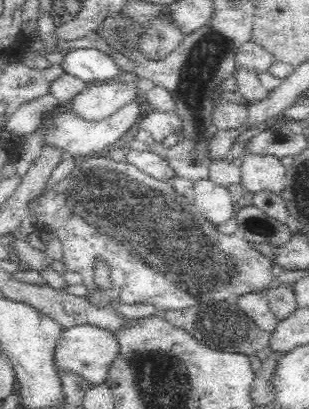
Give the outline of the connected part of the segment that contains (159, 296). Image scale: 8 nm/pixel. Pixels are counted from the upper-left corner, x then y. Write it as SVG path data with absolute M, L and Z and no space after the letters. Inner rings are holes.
M92 156L79 159L66 179L61 180L58 185L52 186L45 196L36 197L35 200L31 202L31 206L28 207L29 212L33 211L33 213L37 213L37 228L40 232L45 230L45 226L49 226L49 230L55 230L55 234L59 236L62 244L61 260L64 262L66 270L81 274L81 285L83 285L88 292L93 292L81 297L87 299L91 305L117 308L119 304L151 304L155 310L161 312L195 306L198 302L234 301L242 294L259 293L278 283L275 274L279 273L282 269L280 266L276 266L272 258L259 252L259 249L255 248L252 243L243 238L243 236L239 236L238 234L226 235L217 231L215 225L201 215L197 211L197 208L186 200L184 194L177 193L167 180L157 181L156 178L149 177L148 174L143 172L139 172L139 182L137 182L137 180L127 180L127 178L123 178L119 173L115 172L115 169L109 170L107 162L111 164L111 159L107 160L107 157L93 158ZM99 260L103 260L104 264L108 265L109 280L112 282L109 292L105 294L98 294L95 291L94 265L97 264Z

